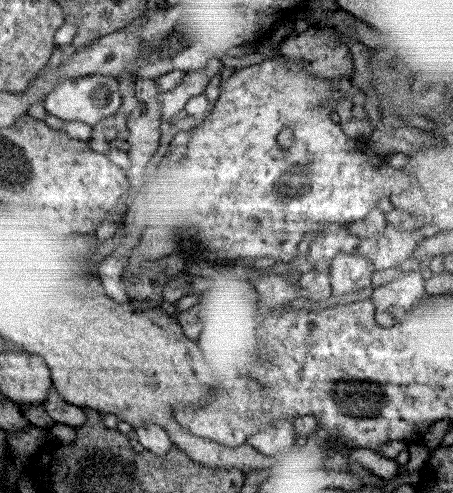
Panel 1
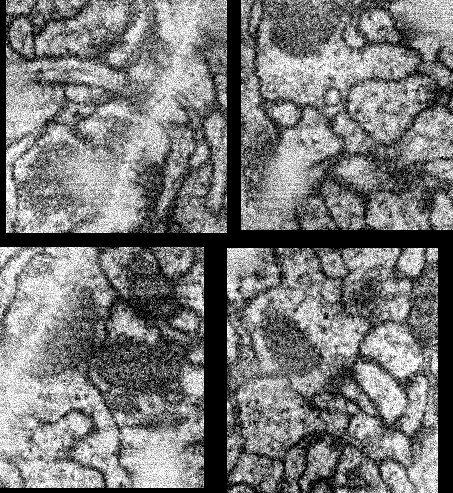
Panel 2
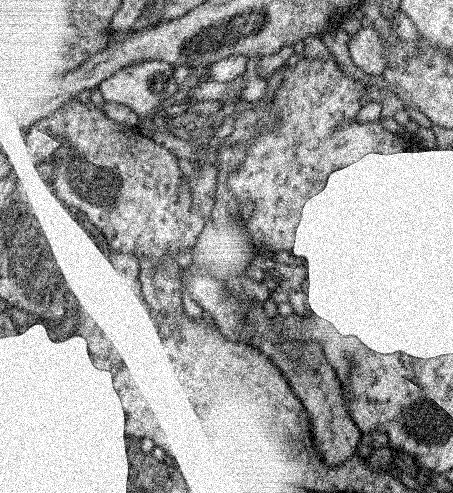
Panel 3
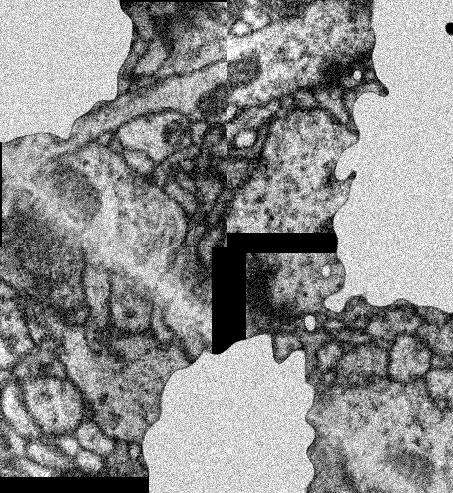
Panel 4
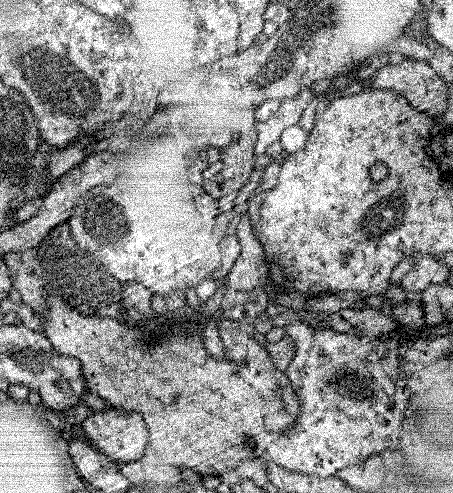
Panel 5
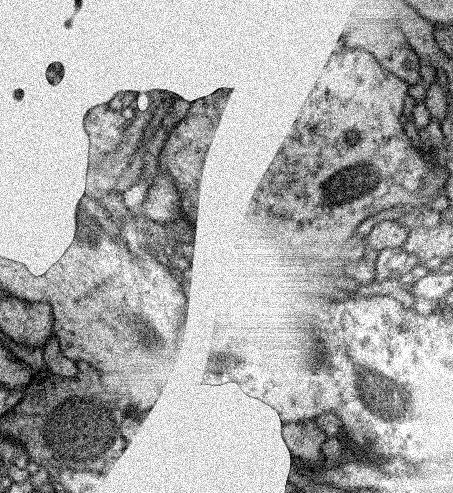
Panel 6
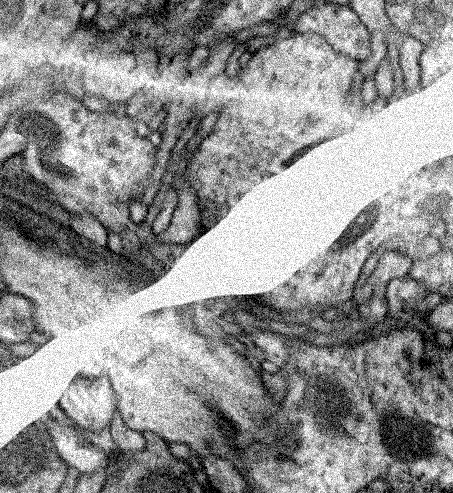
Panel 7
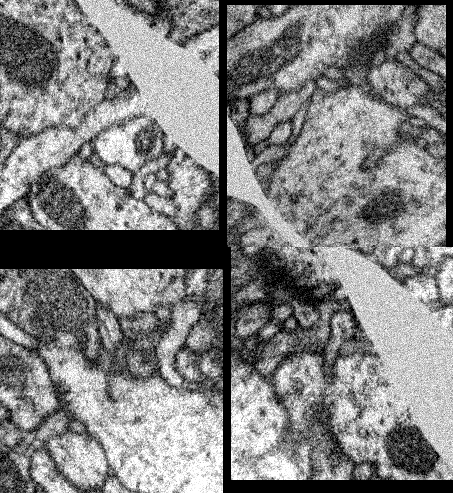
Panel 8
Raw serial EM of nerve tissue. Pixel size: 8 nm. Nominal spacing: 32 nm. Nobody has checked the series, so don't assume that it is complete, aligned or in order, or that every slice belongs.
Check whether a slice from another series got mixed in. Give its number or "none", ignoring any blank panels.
2

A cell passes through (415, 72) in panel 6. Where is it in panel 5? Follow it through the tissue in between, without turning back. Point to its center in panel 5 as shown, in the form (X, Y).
(424, 90)

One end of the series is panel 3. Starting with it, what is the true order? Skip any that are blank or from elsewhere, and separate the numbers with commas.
3, 4, 8, 1, 5, 7, 6

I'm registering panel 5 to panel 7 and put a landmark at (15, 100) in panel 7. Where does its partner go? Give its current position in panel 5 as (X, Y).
(79, 185)

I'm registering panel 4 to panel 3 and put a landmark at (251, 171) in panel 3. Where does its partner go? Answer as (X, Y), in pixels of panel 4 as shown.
(242, 213)

